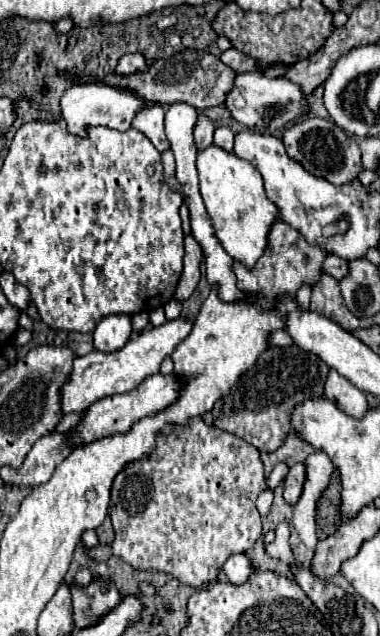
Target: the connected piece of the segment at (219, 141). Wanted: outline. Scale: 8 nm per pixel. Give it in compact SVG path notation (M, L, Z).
M219 127L215 131L215 145L225 149L227 153L233 153L233 139L235 139L235 133L227 127Z

